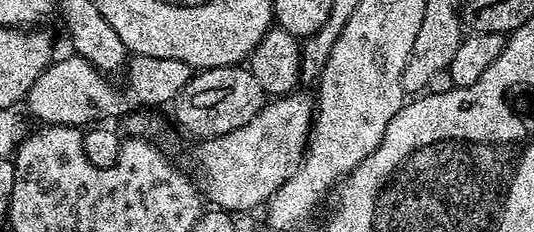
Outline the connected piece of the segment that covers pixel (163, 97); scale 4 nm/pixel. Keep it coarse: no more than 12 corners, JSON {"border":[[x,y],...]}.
{"border":[[82,56],[35,78],[28,115],[93,126],[172,105],[195,74],[182,60],[133,56],[125,92]]}

